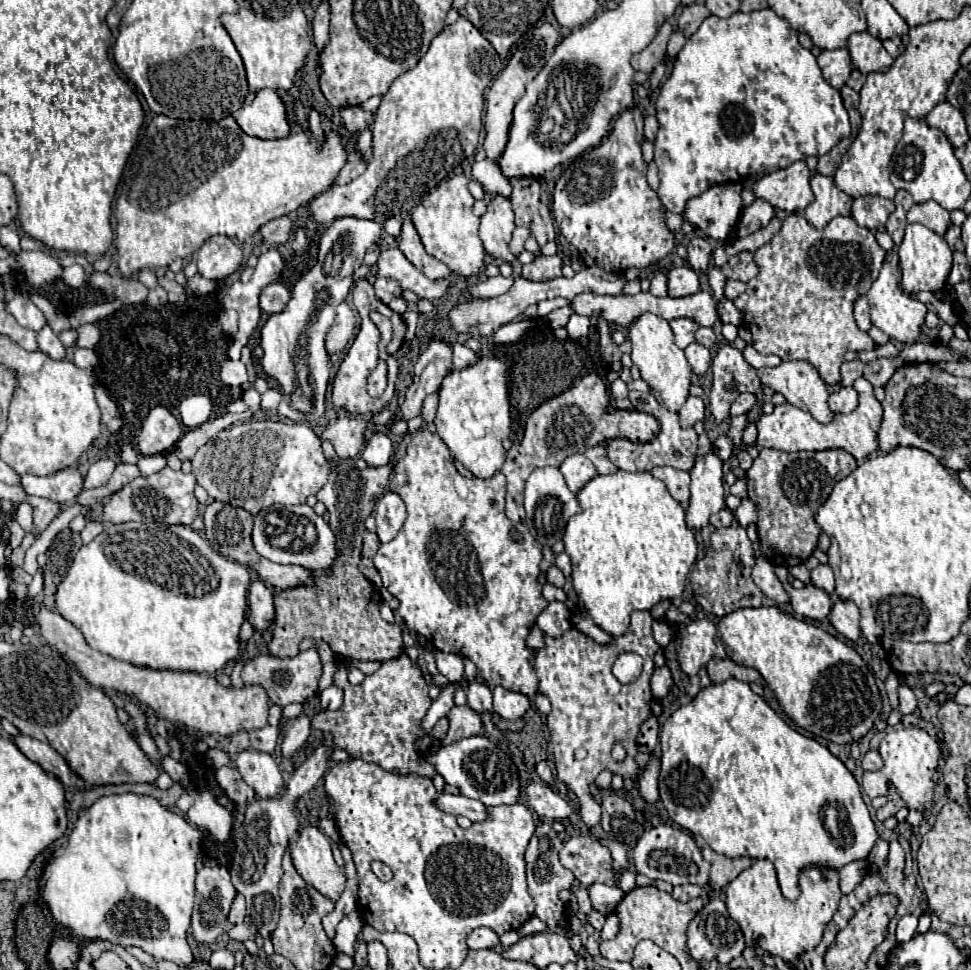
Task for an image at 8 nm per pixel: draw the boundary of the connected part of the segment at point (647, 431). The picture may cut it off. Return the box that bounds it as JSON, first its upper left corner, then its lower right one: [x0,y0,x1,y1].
[502,373,658,521]

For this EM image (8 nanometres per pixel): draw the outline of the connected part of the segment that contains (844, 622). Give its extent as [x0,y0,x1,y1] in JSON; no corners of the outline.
[830,601,860,641]

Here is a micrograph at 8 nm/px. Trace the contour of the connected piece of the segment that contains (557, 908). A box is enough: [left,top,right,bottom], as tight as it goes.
[526,821,574,931]

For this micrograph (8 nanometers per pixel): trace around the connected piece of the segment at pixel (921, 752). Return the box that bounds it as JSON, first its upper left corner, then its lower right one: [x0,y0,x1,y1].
[880,727,940,809]

